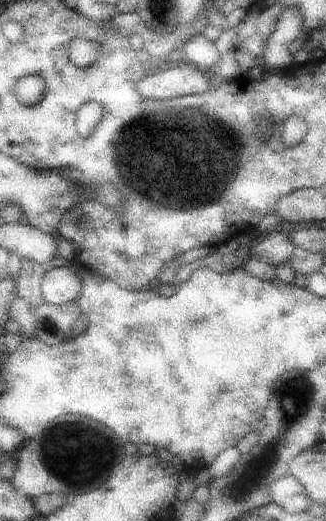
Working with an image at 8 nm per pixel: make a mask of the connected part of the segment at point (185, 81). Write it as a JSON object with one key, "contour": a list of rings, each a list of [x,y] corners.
{"contour":[[[188,61],[178,63],[178,67],[164,67],[148,73],[136,83],[136,91],[146,99],[174,99],[180,95],[198,95],[210,89],[208,79]]]}

